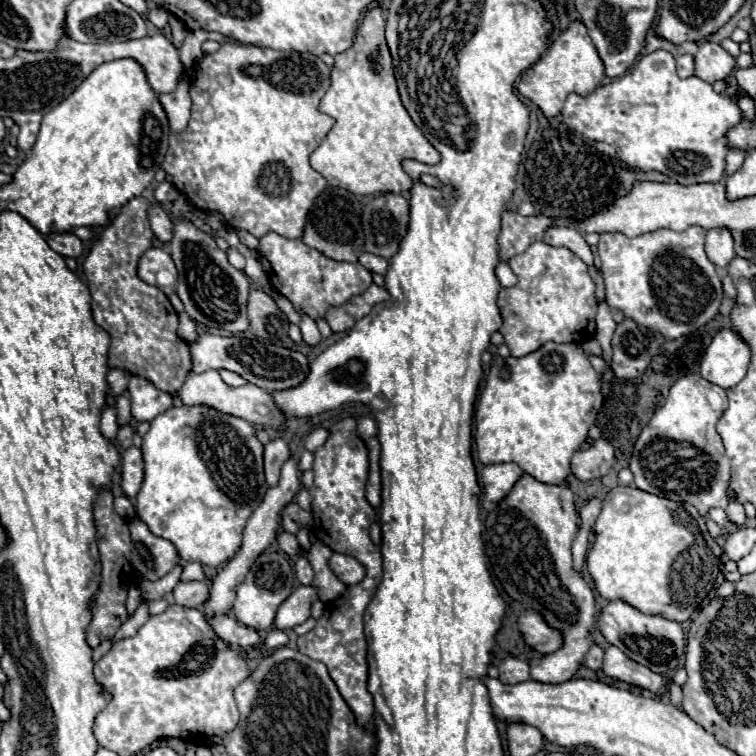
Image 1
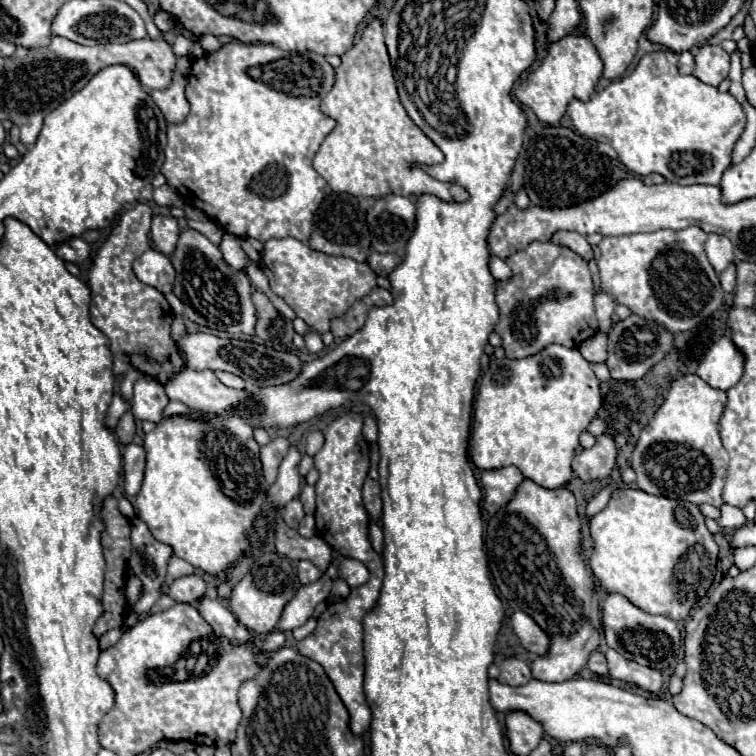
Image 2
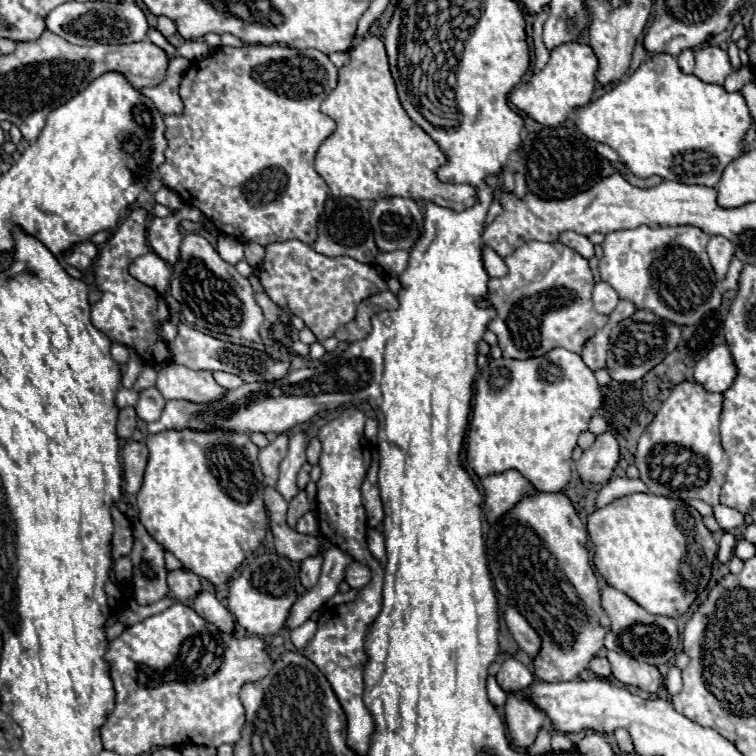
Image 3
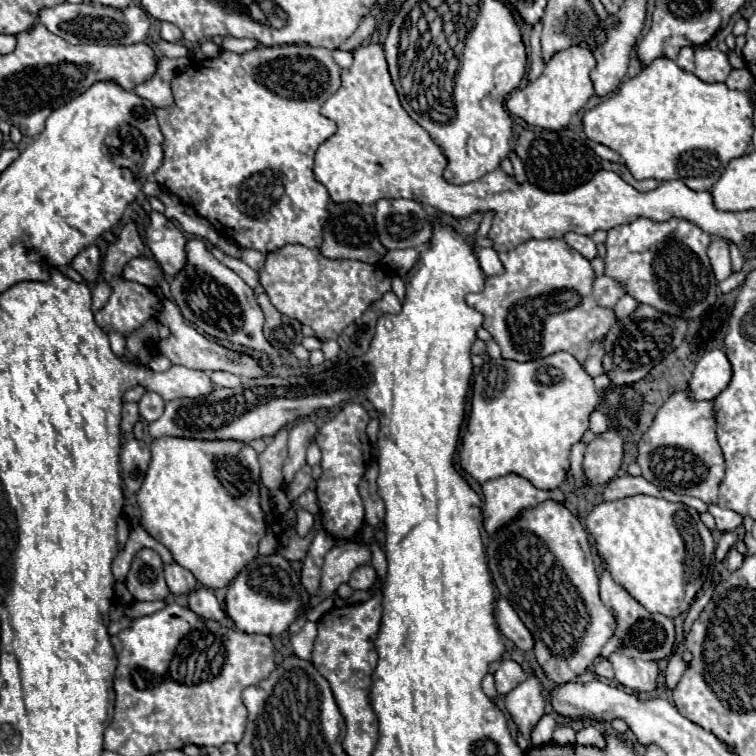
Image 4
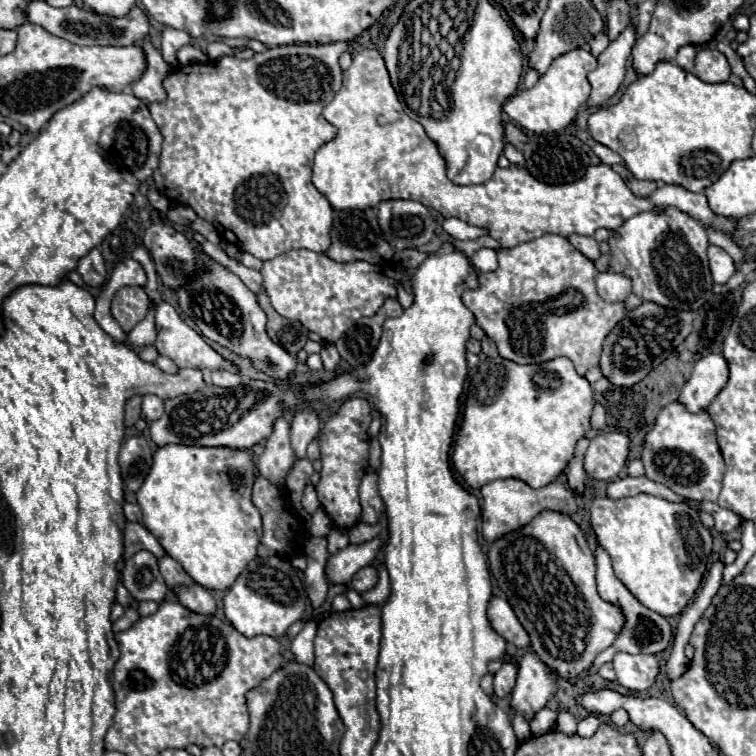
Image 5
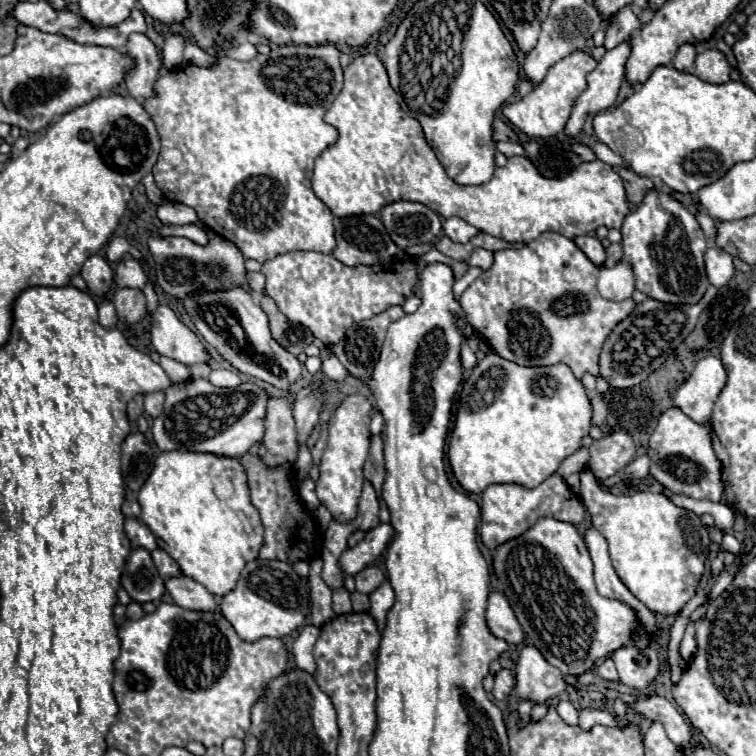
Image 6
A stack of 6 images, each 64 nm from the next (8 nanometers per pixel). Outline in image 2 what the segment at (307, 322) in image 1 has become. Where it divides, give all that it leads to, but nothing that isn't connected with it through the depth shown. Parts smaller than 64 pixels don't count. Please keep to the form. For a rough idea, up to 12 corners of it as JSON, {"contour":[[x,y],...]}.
{"contour":[[308,332],[304,338],[310,354],[324,350],[322,338],[316,332]]}

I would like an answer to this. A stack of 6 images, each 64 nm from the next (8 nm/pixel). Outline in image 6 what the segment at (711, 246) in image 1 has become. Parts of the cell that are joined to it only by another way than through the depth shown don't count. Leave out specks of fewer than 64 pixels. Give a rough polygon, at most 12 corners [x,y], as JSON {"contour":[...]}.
{"contour":[[708,248],[706,276],[722,288],[734,276],[732,256]]}

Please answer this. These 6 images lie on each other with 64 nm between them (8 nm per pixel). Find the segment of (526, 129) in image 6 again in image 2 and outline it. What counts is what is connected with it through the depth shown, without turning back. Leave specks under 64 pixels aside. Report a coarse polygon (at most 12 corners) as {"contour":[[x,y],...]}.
{"contour":[[566,36],[516,88],[540,122],[588,102],[602,60],[586,36]]}

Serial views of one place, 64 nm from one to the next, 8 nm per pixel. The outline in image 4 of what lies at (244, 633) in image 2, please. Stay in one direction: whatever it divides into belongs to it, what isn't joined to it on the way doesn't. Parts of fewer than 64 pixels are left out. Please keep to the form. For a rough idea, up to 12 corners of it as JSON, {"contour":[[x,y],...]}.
{"contour":[[208,588],[188,594],[188,608],[208,620],[226,618]]}

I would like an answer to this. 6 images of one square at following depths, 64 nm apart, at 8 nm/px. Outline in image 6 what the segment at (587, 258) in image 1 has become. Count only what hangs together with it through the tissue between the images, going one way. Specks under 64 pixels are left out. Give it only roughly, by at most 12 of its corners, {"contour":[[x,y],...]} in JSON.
{"contour":[[574,238],[576,246],[596,264],[602,266],[606,250],[598,238]]}

